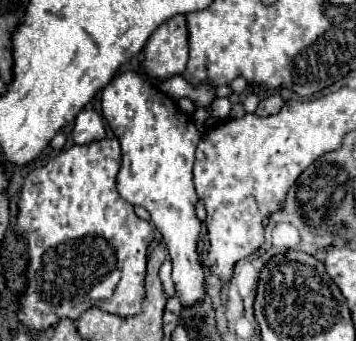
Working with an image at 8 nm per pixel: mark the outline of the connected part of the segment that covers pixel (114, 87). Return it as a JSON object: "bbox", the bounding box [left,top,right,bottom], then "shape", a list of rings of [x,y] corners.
{"bbox":[101,71,207,309],"shape":[[[133,71],[119,73],[113,77],[113,81],[103,89],[101,107],[103,107],[103,117],[107,119],[109,127],[113,129],[115,137],[121,143],[121,153],[123,153],[121,169],[117,175],[117,191],[131,205],[141,205],[149,211],[151,221],[157,227],[157,231],[163,235],[163,241],[171,255],[175,295],[179,295],[183,309],[193,309],[193,307],[201,305],[201,301],[207,297],[205,271],[197,257],[197,239],[201,233],[201,221],[195,215],[195,203],[199,197],[197,197],[197,191],[193,185],[195,149],[199,145],[197,127],[189,115],[181,115],[177,111],[173,99],[163,95],[157,87],[147,85],[145,79],[141,79]]]}

